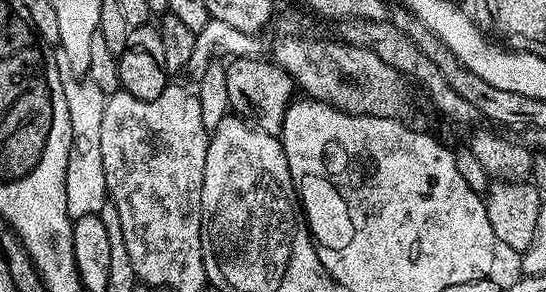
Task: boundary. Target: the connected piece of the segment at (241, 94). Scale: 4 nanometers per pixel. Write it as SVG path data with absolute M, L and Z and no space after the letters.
M258 55L236 57L226 62L226 90L229 93L230 112L251 122L257 129L276 135L283 132L285 111L293 100L297 86L291 76L274 60L262 61Z

